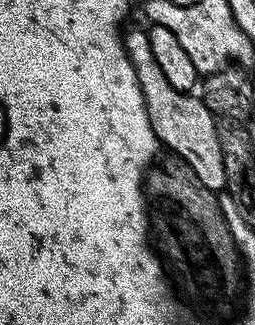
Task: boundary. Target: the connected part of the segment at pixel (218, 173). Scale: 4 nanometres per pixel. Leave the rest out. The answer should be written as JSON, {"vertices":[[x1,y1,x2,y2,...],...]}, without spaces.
{"vertices":[[144,28,133,29,130,33,128,30,123,40,127,55,135,67,135,75,141,84,149,122,157,137,166,148,177,153,190,165,191,171,195,171,203,186,216,191,224,190,225,171,218,118,206,107,200,96,193,97,192,92,184,93,167,83,159,63,155,63,149,34]]}

